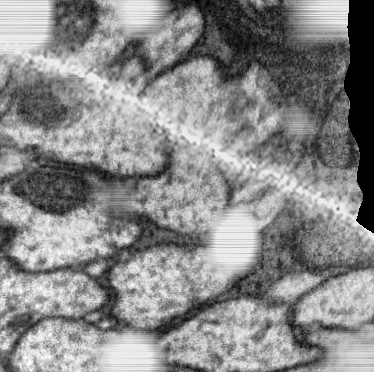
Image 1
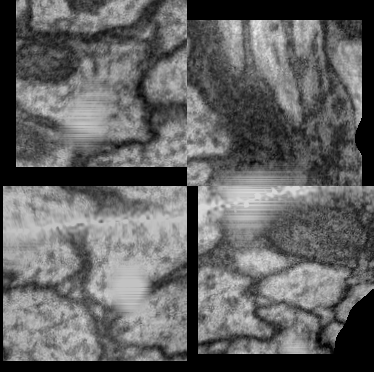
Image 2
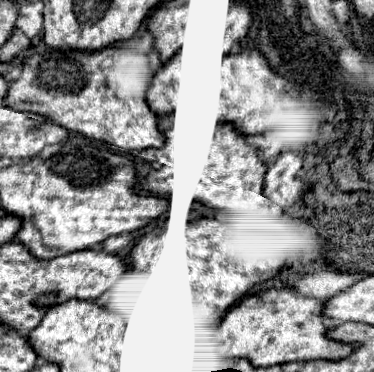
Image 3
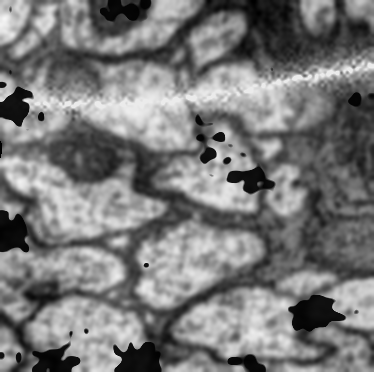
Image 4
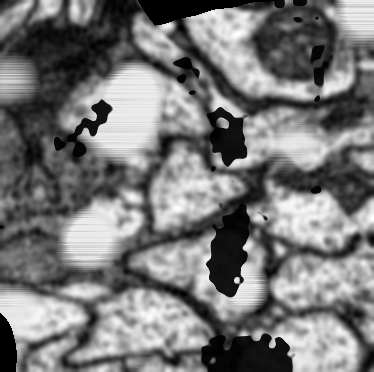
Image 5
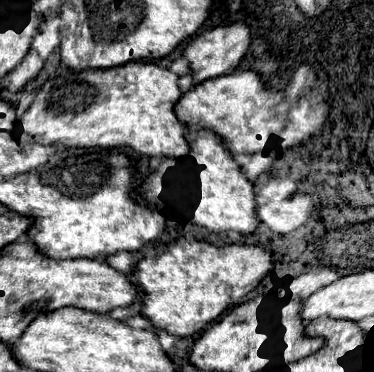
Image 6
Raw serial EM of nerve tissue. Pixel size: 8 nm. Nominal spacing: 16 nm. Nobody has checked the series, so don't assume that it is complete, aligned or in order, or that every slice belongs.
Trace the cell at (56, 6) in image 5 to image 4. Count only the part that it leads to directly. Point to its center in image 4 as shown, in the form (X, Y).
(360, 5)

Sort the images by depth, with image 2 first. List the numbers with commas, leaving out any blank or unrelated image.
2, 3, 4, 6, 1, 5

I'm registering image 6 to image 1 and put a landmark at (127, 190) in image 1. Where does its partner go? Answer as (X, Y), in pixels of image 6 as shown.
(154, 168)

